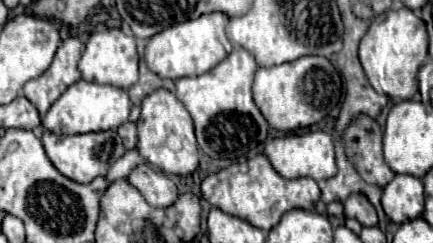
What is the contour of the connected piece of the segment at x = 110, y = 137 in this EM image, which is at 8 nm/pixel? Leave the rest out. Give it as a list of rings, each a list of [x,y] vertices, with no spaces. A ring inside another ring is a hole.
[[[44,131],[42,145],[46,149],[46,155],[50,157],[52,165],[68,179],[76,183],[90,183],[98,175],[106,175],[110,165],[124,155],[124,143],[116,135],[116,131],[100,131],[100,133],[84,133],[84,135],[70,135],[70,137],[58,137],[50,131]]]

